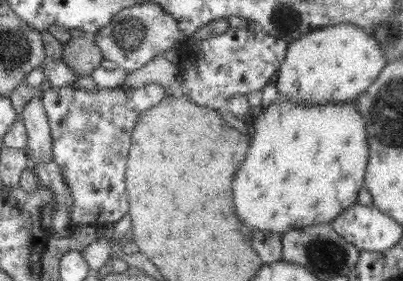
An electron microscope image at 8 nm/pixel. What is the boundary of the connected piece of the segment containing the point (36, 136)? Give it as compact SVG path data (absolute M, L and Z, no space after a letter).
M33 97L26 103L21 119L25 129L27 129L26 146L29 147L35 164L53 159L52 137L48 116L39 97Z

